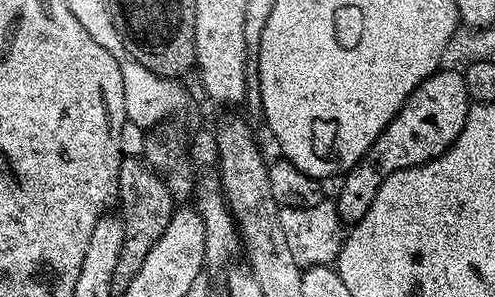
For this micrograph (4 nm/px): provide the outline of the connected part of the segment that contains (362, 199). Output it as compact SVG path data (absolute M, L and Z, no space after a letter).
M440 68L431 74L409 97L405 104L395 113L395 118L373 140L367 149L367 155L351 170L342 175L343 187L339 190L339 198L334 199L339 219L344 224L354 224L369 212L369 204L377 192L377 188L393 172L424 166L429 160L441 156L461 136L461 128L465 128L467 111L473 103L467 97L465 80L457 69Z

